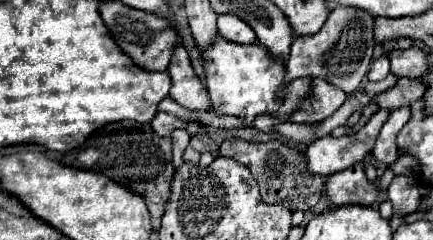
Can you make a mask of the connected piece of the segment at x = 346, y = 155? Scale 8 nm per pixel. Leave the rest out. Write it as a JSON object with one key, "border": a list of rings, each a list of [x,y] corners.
{"border":[[[379,109],[377,113],[373,113],[357,135],[339,137],[339,139],[327,135],[307,145],[305,147],[307,171],[311,175],[327,177],[335,171],[347,169],[363,161],[367,157],[367,151],[371,151],[371,143],[375,143],[375,135],[379,133],[383,119],[387,119],[387,109]]]}

